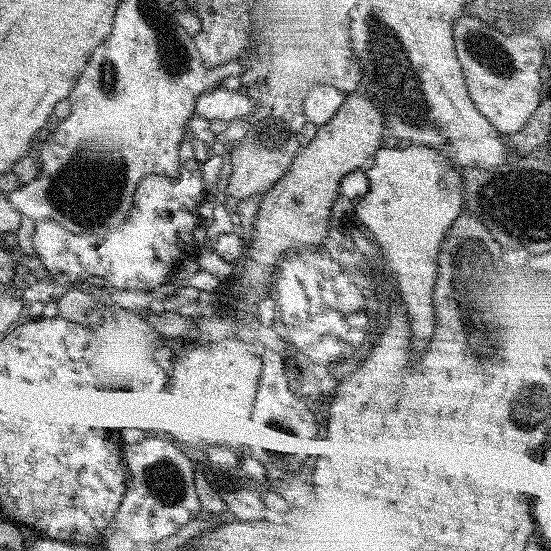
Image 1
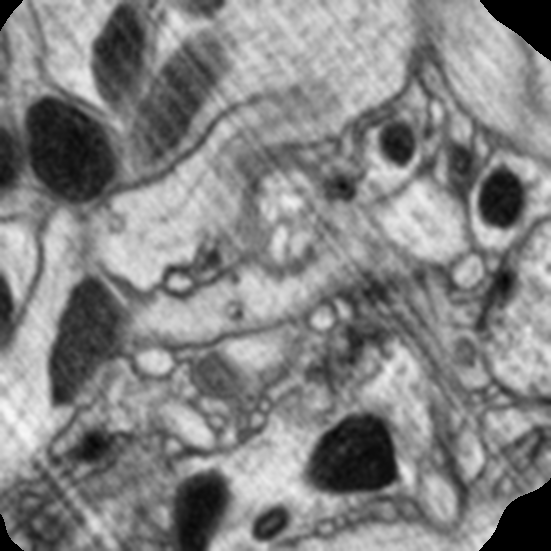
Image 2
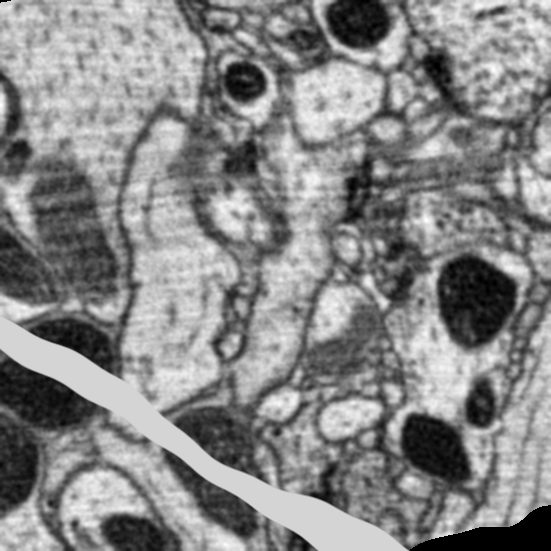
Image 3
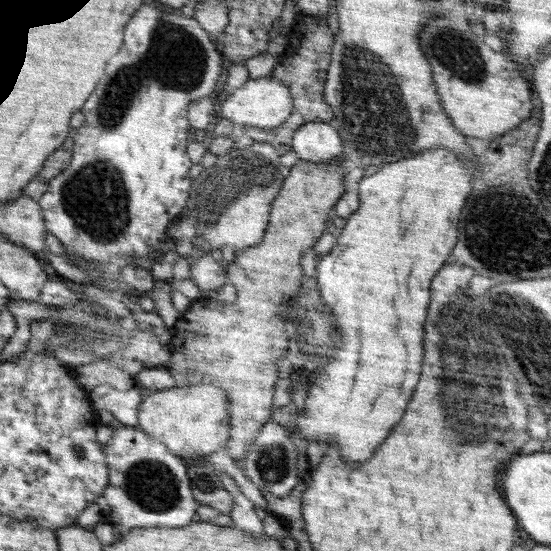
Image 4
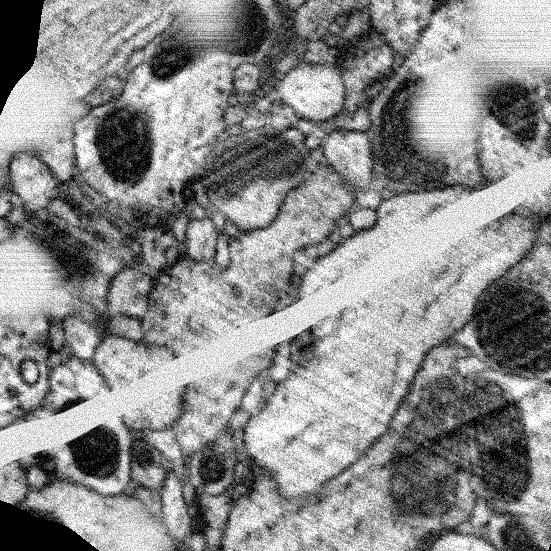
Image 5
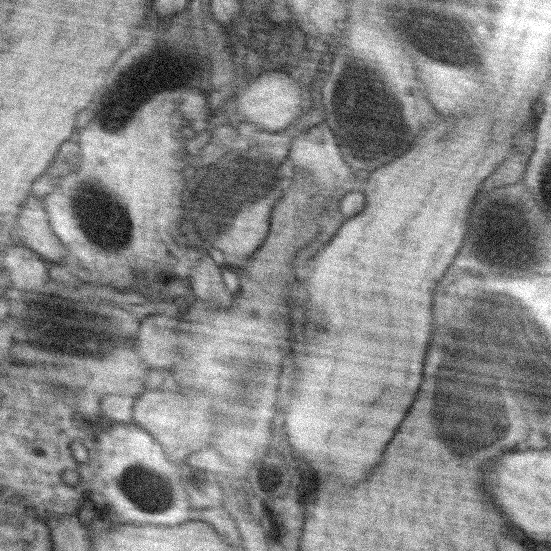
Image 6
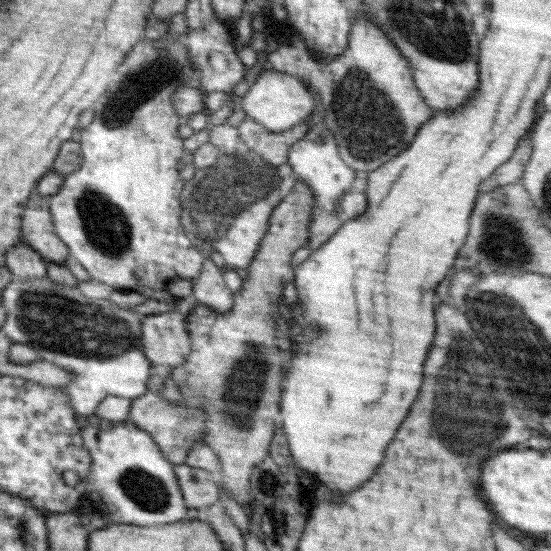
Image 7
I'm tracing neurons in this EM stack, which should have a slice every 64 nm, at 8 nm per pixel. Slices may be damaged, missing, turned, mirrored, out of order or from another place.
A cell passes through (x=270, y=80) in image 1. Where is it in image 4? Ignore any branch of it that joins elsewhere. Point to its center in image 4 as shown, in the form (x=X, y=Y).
(x=304, y=68)

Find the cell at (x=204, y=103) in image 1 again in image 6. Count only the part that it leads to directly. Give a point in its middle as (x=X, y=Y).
(x=273, y=101)

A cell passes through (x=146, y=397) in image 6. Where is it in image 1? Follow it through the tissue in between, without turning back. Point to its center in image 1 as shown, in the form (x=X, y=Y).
(x=219, y=383)

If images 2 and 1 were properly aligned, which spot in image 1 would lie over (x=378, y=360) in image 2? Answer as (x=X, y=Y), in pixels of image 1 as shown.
(x=157, y=251)

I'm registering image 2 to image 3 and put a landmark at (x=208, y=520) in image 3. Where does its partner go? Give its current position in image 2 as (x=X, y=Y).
(x=45, y=361)

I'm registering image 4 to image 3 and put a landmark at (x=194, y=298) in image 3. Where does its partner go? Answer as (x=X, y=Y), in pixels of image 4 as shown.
(x=372, y=259)

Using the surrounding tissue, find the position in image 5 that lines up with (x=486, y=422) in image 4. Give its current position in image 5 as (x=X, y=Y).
(x=434, y=493)

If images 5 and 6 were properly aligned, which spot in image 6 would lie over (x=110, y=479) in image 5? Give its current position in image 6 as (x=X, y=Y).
(x=173, y=511)

